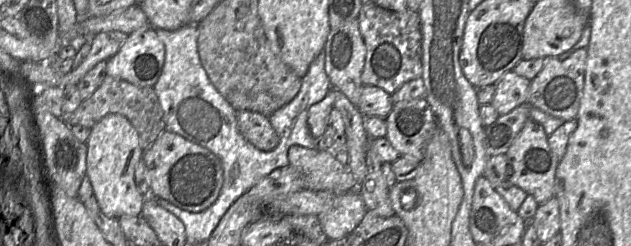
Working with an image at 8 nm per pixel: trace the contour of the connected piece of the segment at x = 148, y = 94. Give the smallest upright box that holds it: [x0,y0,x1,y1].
[60,75,166,150]

